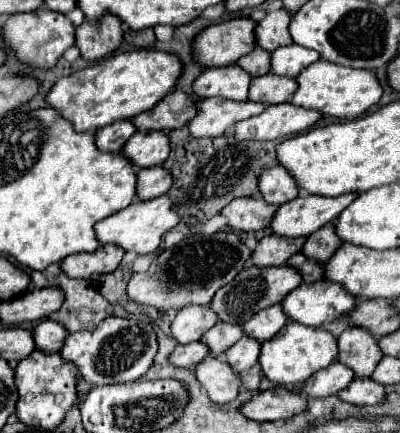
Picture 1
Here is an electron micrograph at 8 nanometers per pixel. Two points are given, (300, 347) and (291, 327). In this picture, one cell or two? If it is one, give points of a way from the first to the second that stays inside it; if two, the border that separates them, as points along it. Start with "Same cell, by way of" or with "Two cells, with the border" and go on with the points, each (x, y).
Same cell, by way of (307, 340)

